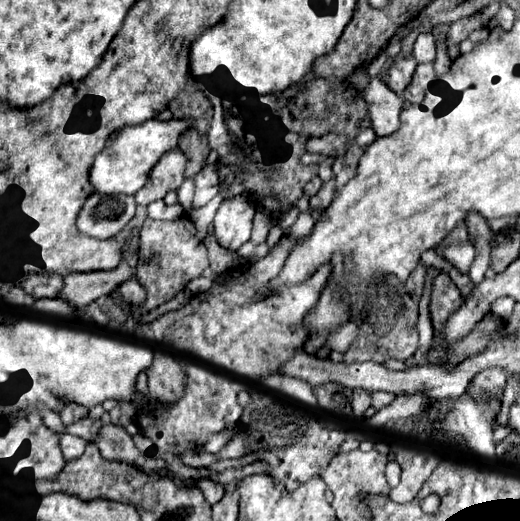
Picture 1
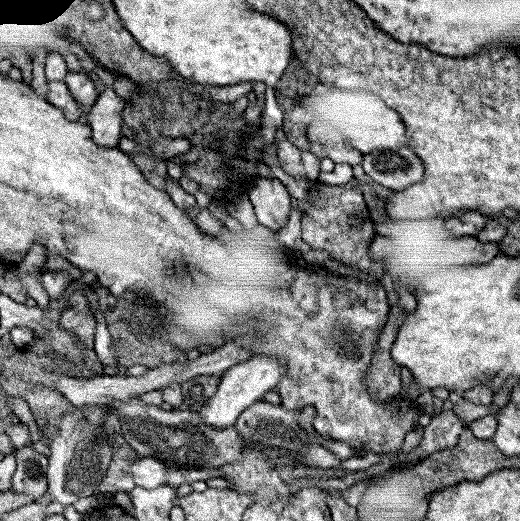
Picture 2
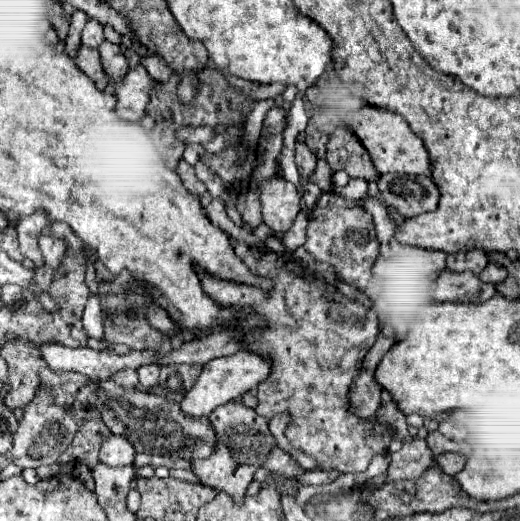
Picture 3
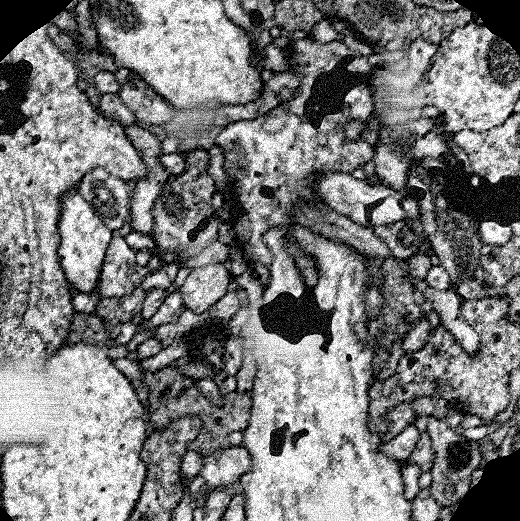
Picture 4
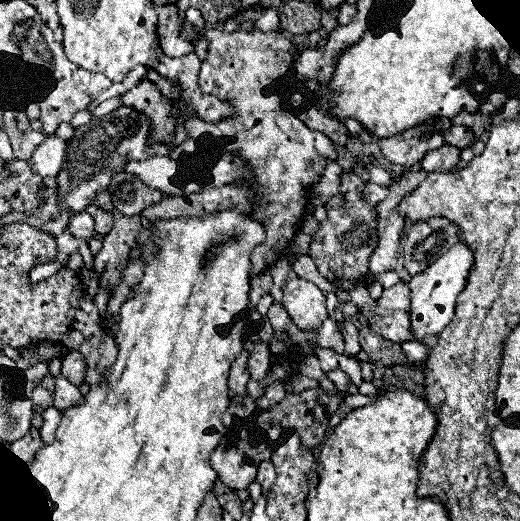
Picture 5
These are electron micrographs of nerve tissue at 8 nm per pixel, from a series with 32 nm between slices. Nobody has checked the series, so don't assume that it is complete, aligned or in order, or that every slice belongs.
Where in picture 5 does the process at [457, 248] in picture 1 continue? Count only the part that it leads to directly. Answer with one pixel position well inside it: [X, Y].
[72, 367]

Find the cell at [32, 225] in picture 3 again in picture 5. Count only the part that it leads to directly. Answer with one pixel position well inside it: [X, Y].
[65, 393]

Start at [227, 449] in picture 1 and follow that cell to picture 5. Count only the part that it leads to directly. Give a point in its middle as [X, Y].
[166, 88]

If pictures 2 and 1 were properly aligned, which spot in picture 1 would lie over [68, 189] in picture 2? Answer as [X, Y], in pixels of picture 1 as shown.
[433, 167]

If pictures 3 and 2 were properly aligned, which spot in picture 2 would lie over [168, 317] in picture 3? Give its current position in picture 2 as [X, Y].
[179, 332]

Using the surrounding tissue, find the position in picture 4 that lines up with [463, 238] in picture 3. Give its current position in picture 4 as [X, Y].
[102, 129]

